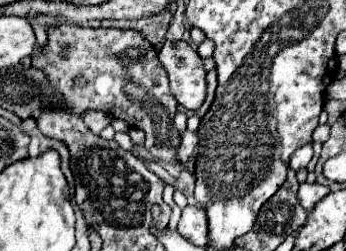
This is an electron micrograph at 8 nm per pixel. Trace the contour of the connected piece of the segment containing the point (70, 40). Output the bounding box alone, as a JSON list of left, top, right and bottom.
[30,23,180,163]

